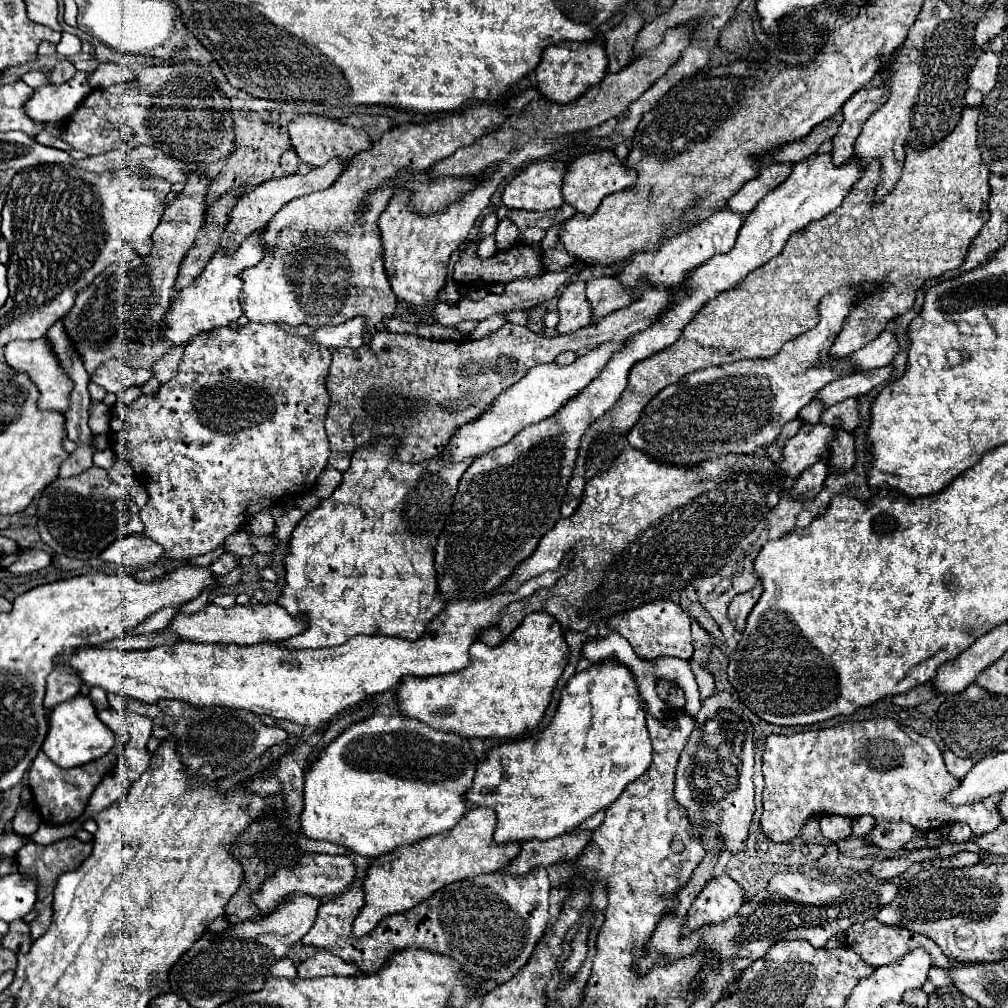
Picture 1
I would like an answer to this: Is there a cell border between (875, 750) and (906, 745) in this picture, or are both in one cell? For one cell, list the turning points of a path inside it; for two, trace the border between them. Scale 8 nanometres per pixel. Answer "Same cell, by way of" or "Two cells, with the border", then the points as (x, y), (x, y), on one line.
Same cell, by way of (889, 748)

